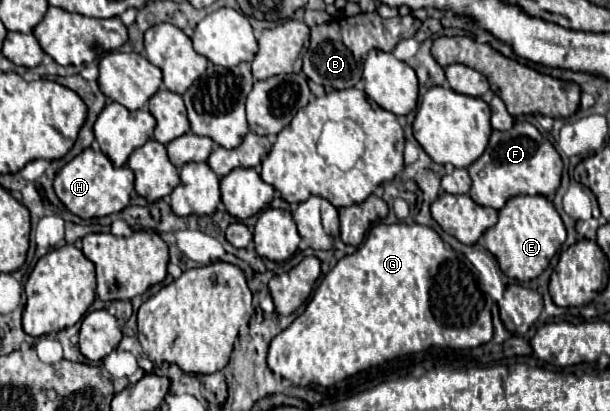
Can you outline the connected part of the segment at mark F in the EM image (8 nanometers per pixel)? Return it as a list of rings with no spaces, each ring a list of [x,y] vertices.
[[[527,121],[515,123],[511,131],[493,131],[485,153],[467,167],[473,187],[471,199],[483,207],[501,209],[511,197],[517,195],[553,195],[561,185],[563,161],[557,149],[545,139],[537,127]]]

